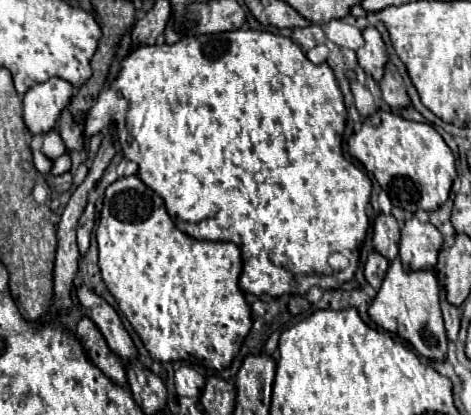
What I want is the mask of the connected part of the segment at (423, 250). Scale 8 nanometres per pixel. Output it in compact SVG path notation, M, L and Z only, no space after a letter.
M411 218L401 228L399 258L407 272L415 270L433 270L437 256L443 246L441 232L431 222L419 222Z

